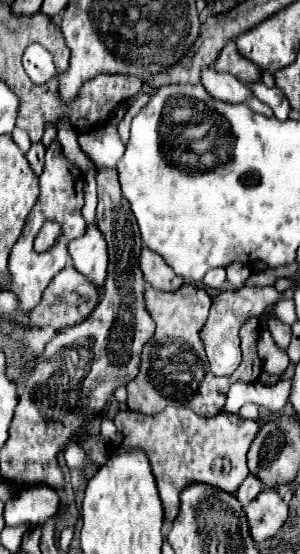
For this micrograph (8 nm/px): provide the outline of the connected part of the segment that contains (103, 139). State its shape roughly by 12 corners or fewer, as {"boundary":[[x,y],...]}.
{"boundary":[[116,126],[78,134],[96,168],[114,168],[126,150]]}

